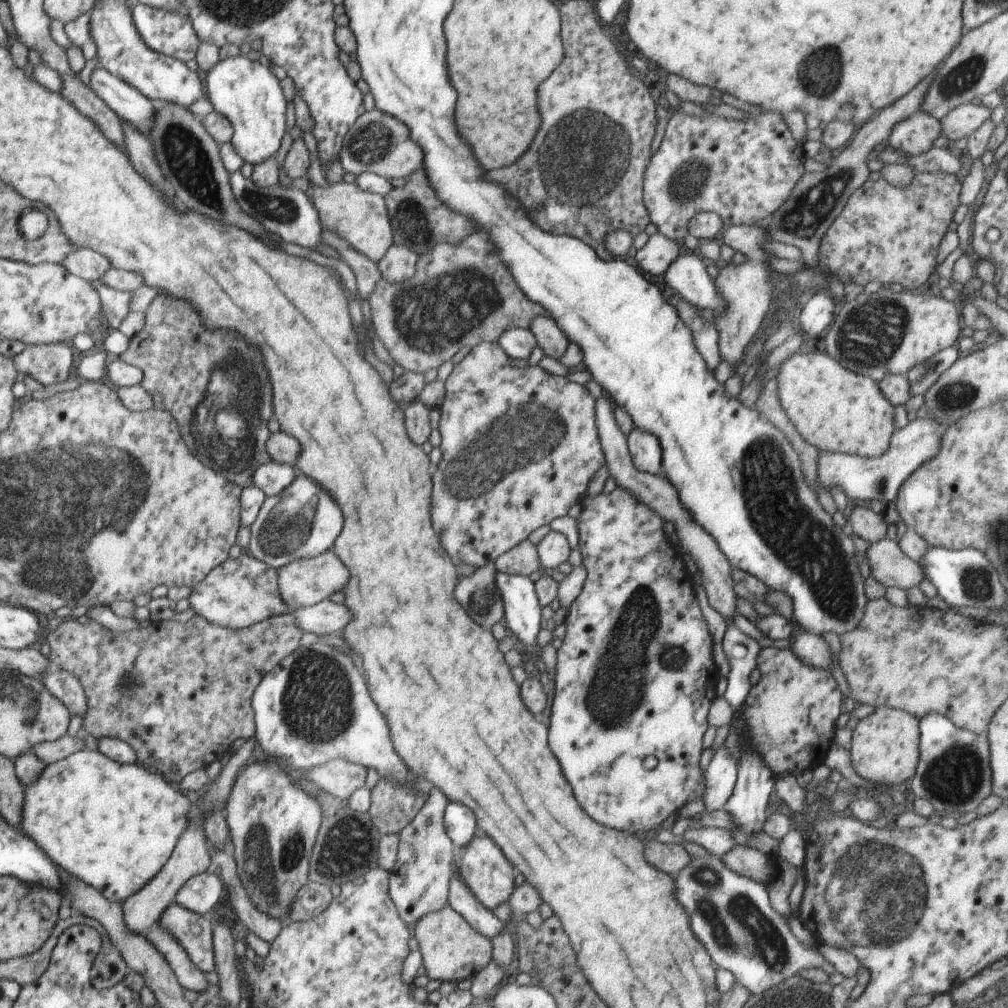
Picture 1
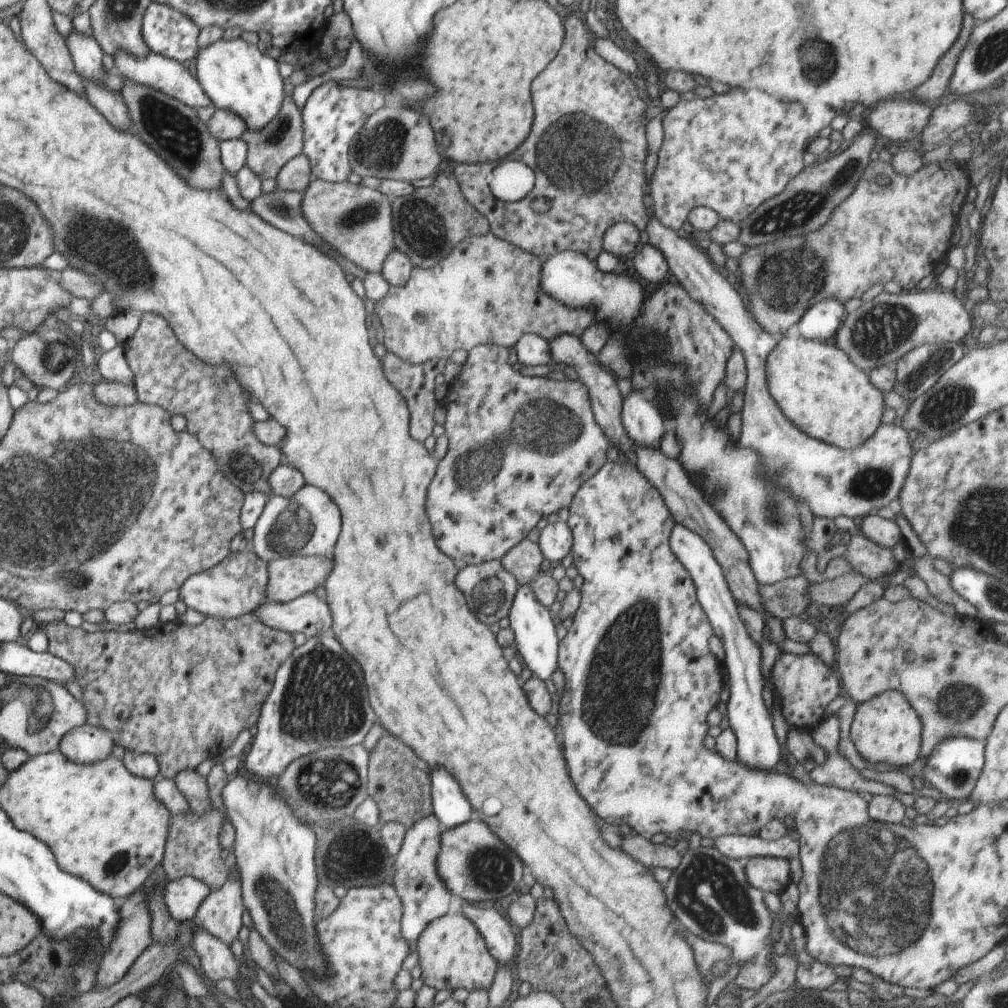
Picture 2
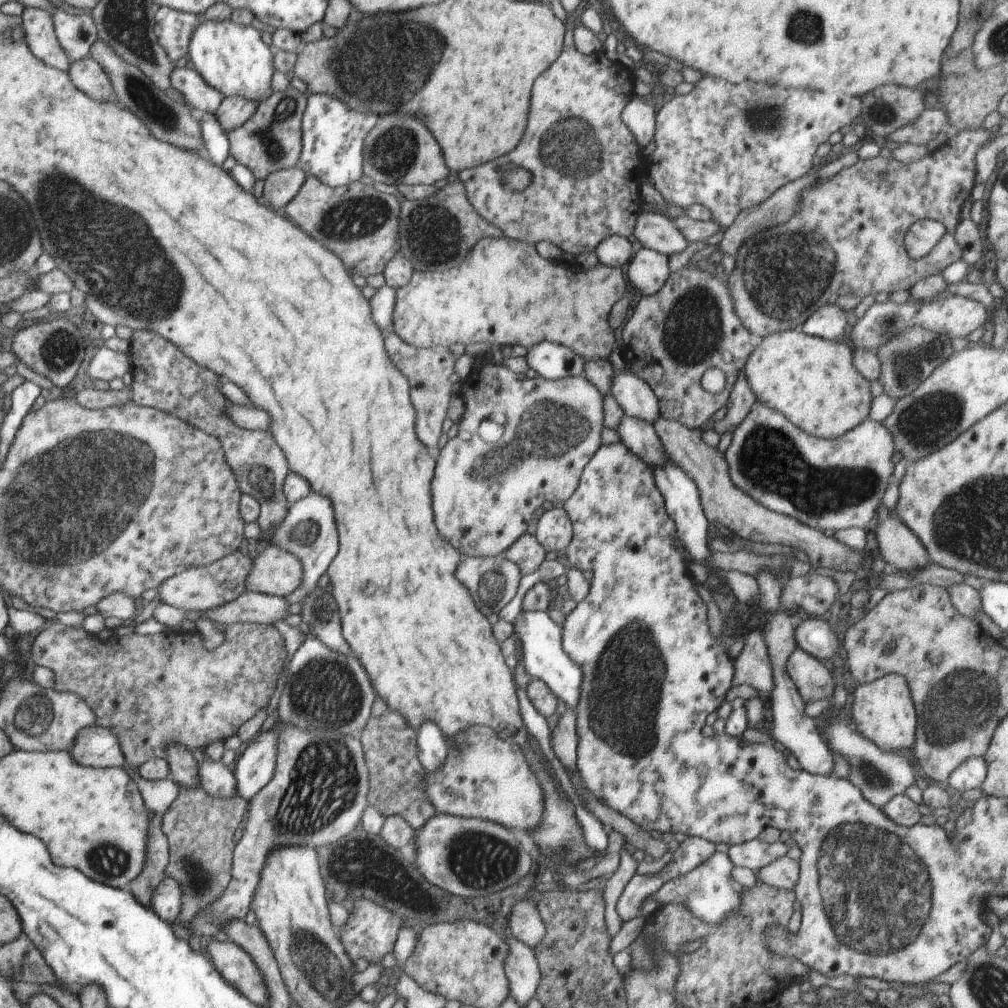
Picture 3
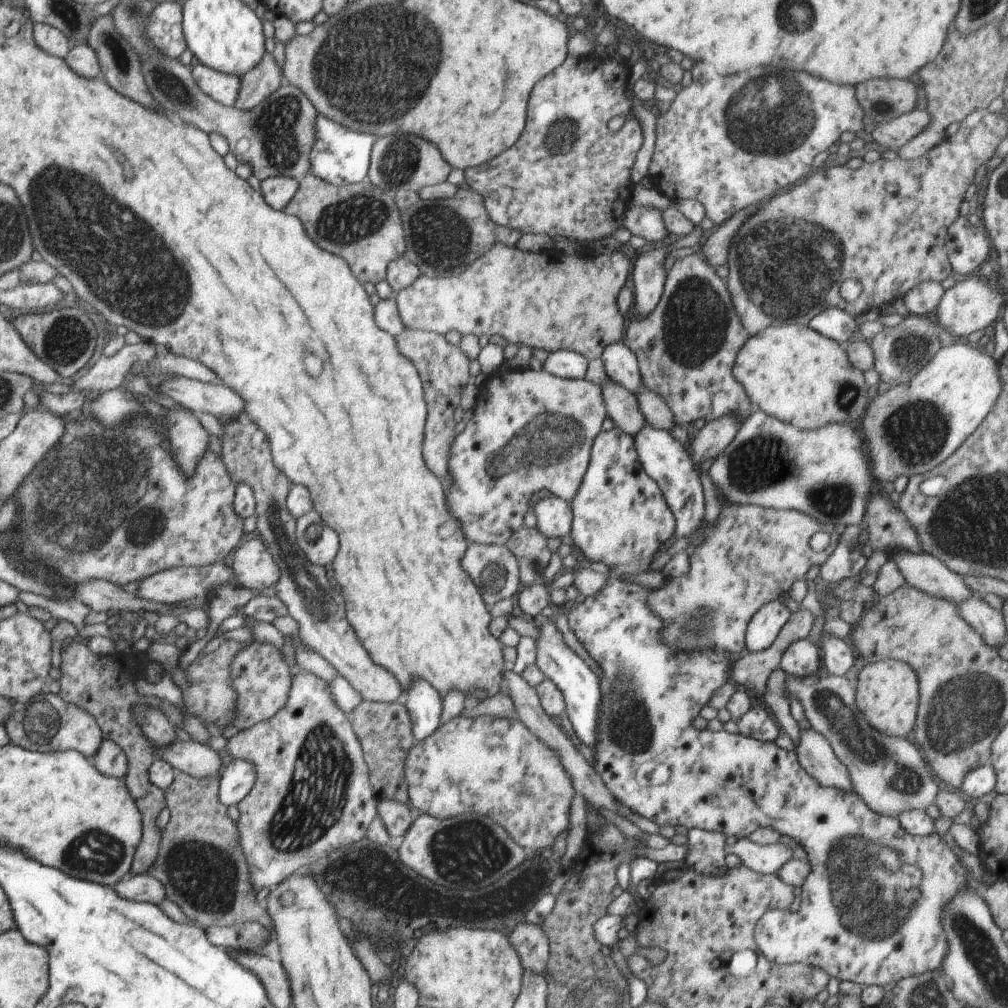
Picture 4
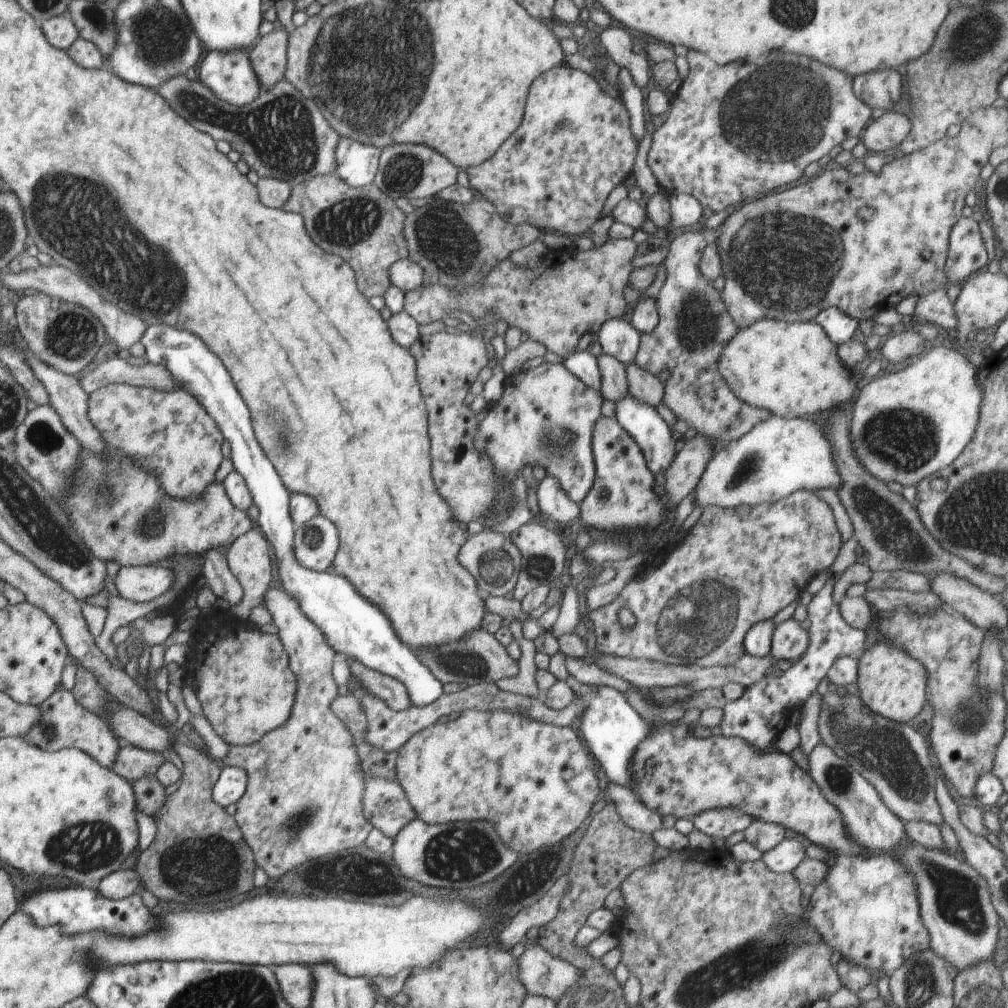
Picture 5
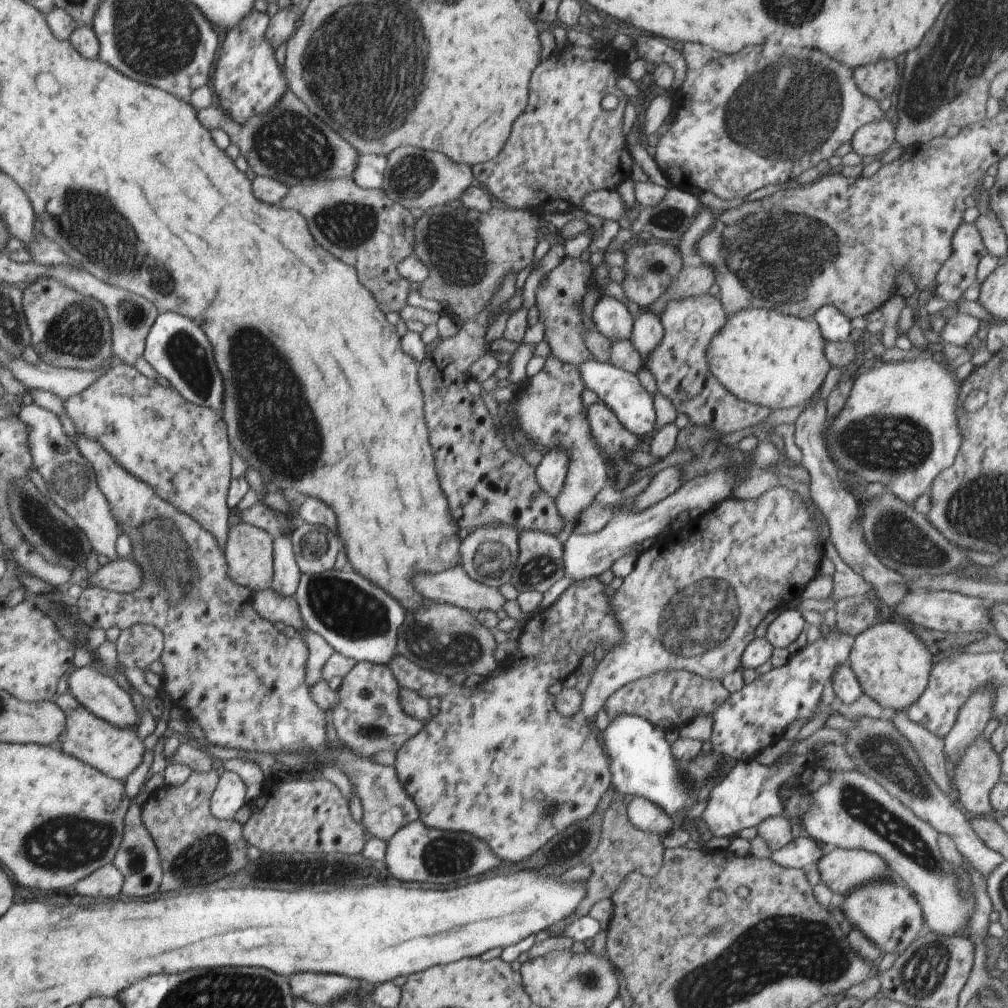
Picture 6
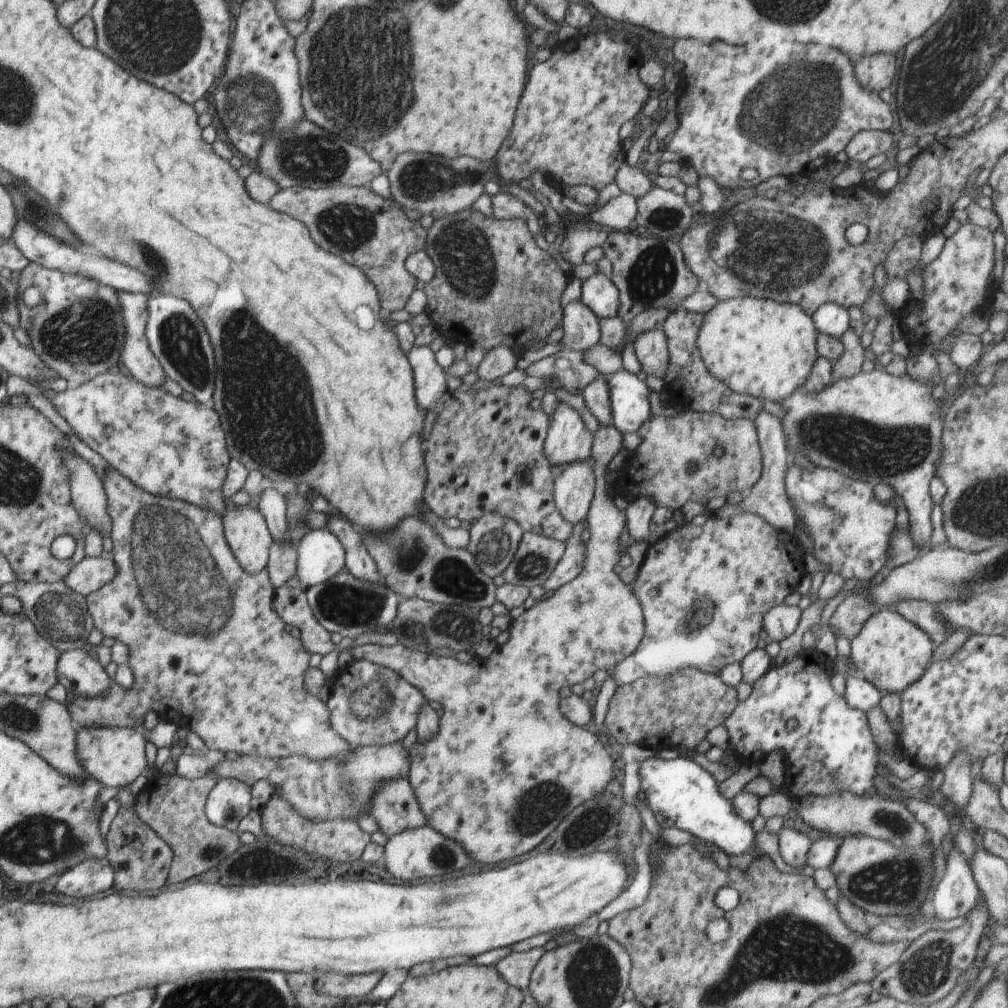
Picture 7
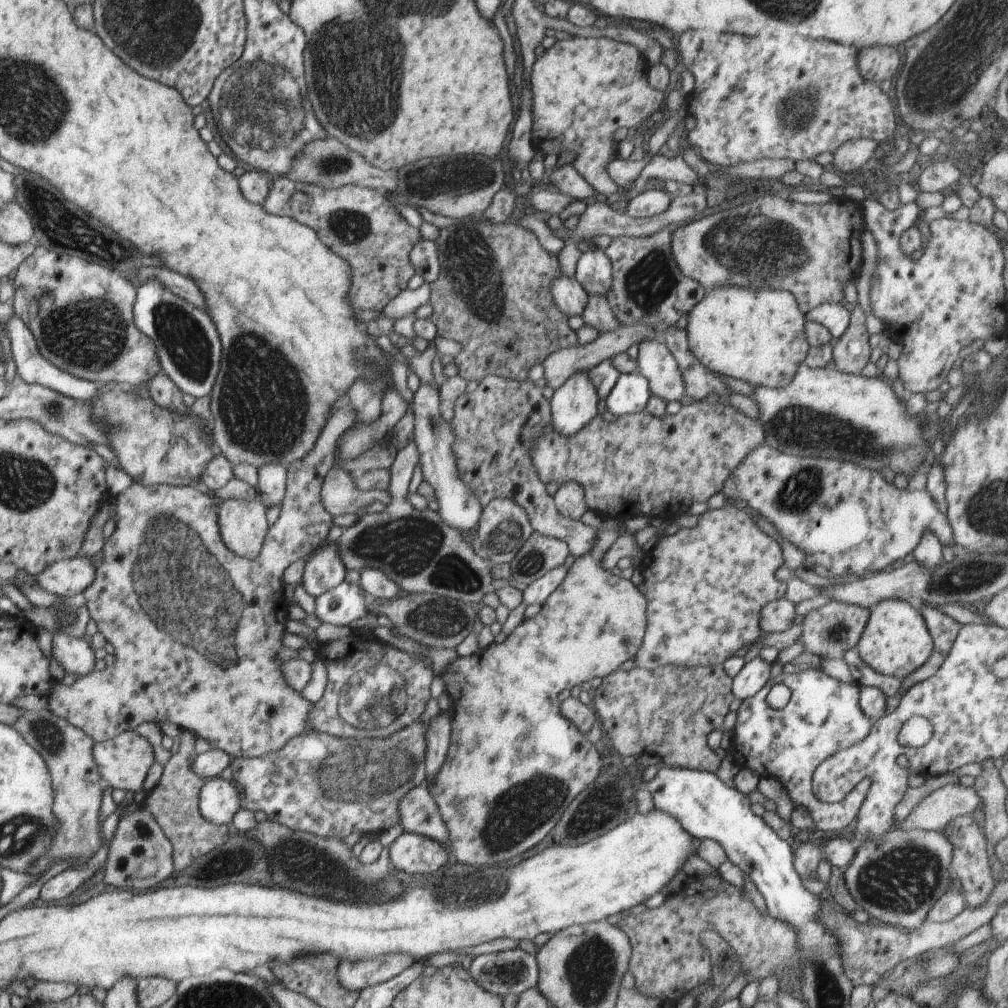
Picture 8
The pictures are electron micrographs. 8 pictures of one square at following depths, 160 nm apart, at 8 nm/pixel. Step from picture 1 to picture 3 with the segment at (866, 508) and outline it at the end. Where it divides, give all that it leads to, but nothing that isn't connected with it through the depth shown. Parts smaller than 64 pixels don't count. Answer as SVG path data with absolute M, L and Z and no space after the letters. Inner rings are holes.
M888 516L881 520L872 531L878 541L881 557L901 571L913 571L927 562L927 553L923 544L897 516Z

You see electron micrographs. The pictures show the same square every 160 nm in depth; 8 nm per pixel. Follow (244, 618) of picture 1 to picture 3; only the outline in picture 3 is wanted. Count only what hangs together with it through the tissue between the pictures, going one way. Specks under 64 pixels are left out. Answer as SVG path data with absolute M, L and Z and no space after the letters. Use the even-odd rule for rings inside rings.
M241 551L233 552L215 563L205 567L192 567L180 574L166 579L159 586L158 597L166 605L172 605L185 611L210 611L238 599L247 590L247 578L253 569L255 555L246 555Z

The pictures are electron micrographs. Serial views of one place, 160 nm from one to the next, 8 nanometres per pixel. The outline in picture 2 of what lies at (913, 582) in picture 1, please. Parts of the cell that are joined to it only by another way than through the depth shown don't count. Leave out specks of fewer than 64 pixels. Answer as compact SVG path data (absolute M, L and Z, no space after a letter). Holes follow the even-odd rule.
M859 530L851 536L849 545L840 548L844 558L852 569L874 581L881 576L888 576L896 571L898 560L894 559L893 550L882 548L864 537Z

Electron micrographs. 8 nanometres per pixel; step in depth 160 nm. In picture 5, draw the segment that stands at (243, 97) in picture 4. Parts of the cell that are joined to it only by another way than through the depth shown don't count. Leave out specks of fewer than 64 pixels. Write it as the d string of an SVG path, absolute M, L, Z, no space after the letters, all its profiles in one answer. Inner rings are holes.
M284 26L274 29L267 36L259 37L249 53L261 91L270 90L278 80L284 79L288 38L289 33Z

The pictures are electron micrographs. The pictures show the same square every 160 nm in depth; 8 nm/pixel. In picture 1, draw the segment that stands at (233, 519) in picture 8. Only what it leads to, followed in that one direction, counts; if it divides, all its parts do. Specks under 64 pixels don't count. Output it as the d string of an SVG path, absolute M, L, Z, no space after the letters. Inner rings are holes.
M328 551L319 554L317 557L298 559L285 564L277 569L277 575L282 600L287 604L289 610L309 607L329 599L332 594L340 592L350 580L348 568L344 564L340 564L340 558L334 552Z

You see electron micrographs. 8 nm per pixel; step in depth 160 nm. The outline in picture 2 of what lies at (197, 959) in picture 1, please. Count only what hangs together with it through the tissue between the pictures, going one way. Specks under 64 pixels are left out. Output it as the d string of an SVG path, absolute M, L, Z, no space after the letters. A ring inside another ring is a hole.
M194 928L191 948L201 958L201 971L217 984L223 978L241 980L241 960L233 955L230 946L211 936L204 928Z

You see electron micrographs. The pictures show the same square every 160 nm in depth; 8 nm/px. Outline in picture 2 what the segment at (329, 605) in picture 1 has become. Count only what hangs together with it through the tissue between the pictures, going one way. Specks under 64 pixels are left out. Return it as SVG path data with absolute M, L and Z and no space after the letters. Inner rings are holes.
M314 592L294 598L290 602L270 602L256 608L254 616L272 629L288 632L302 632L306 637L331 634L332 614L327 600L318 598Z

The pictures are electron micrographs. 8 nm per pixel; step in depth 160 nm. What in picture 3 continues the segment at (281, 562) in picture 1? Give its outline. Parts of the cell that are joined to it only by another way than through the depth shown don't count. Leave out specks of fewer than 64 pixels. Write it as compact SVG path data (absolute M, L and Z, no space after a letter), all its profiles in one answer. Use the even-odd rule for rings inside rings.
M310 492L306 498L297 500L287 508L286 516L275 527L267 532L261 532L258 540L259 546L278 547L286 552L295 554L303 564L304 576L300 586L286 597L290 604L303 602L303 600L318 588L320 576L328 570L330 562L334 560L338 552L338 532L336 532L336 520L334 520L334 506L332 502L318 494Z

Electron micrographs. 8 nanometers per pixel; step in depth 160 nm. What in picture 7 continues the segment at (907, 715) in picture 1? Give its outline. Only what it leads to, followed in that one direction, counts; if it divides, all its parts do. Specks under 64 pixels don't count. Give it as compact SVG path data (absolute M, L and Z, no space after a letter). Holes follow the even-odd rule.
M881 610L870 616L856 638L851 640L851 654L859 675L882 693L903 692L922 677L932 662L936 646L928 634L909 622L896 610Z

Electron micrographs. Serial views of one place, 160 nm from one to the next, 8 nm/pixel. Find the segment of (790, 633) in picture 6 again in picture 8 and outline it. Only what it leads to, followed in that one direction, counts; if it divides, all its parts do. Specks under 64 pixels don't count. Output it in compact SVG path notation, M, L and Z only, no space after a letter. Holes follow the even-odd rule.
M783 598L764 604L760 610L760 630L765 633L785 632L795 618L795 604Z

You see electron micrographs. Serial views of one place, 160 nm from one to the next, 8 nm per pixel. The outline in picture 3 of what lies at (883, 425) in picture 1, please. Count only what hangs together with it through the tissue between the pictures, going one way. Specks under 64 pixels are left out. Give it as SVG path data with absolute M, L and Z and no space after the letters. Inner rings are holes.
M798 329L772 333L754 348L744 366L745 375L756 400L781 412L809 435L823 439L839 439L868 419L872 394L870 381L856 370L852 346L846 340L830 340L806 334Z

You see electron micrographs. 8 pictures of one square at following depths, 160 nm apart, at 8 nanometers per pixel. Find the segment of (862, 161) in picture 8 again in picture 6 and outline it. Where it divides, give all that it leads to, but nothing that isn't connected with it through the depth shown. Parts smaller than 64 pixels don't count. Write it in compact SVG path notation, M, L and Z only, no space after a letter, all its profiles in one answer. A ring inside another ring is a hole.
M880 119L859 128L850 143L853 150L860 156L879 158L895 146L895 128L888 119Z

